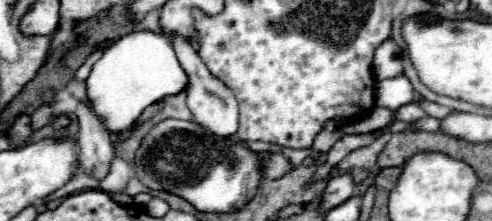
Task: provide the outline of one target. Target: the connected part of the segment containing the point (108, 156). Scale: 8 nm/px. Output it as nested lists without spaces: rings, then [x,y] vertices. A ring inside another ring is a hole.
[[[78,102],[76,118],[80,124],[78,130],[80,168],[92,178],[104,178],[114,158],[114,144],[110,132],[106,130],[106,126],[102,126],[102,120],[94,114],[88,102]]]

